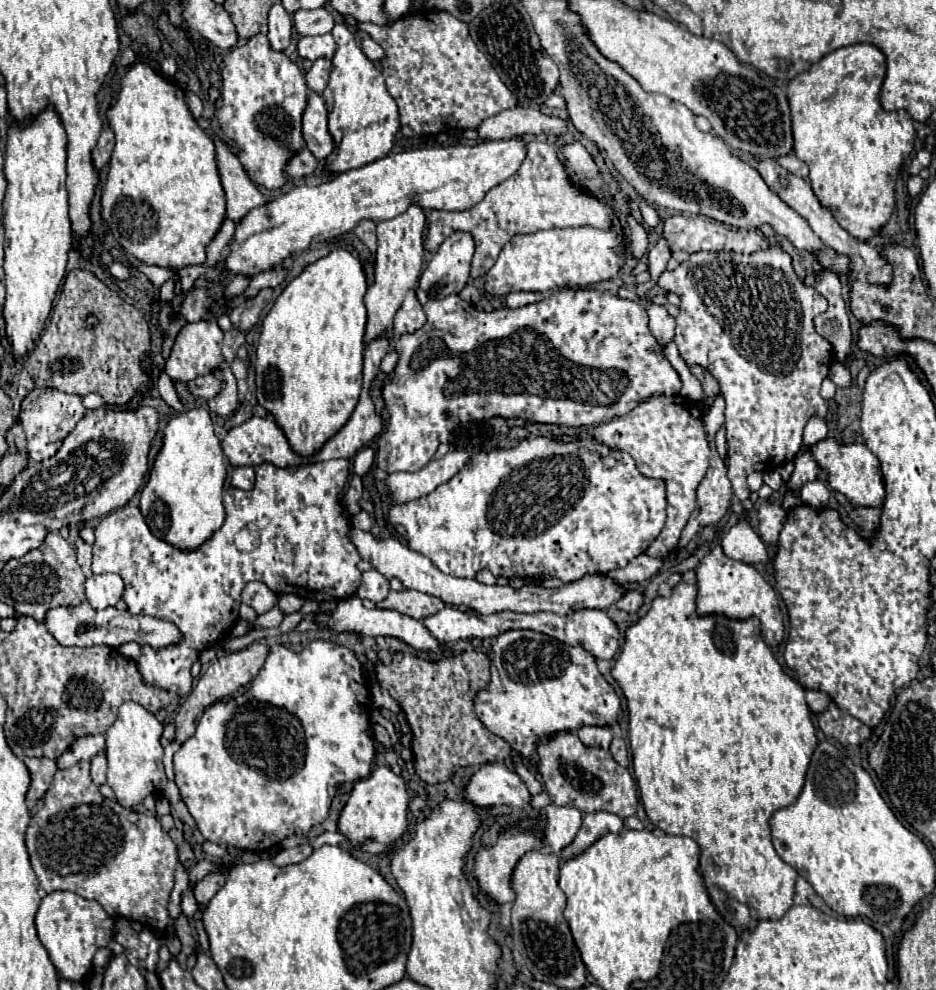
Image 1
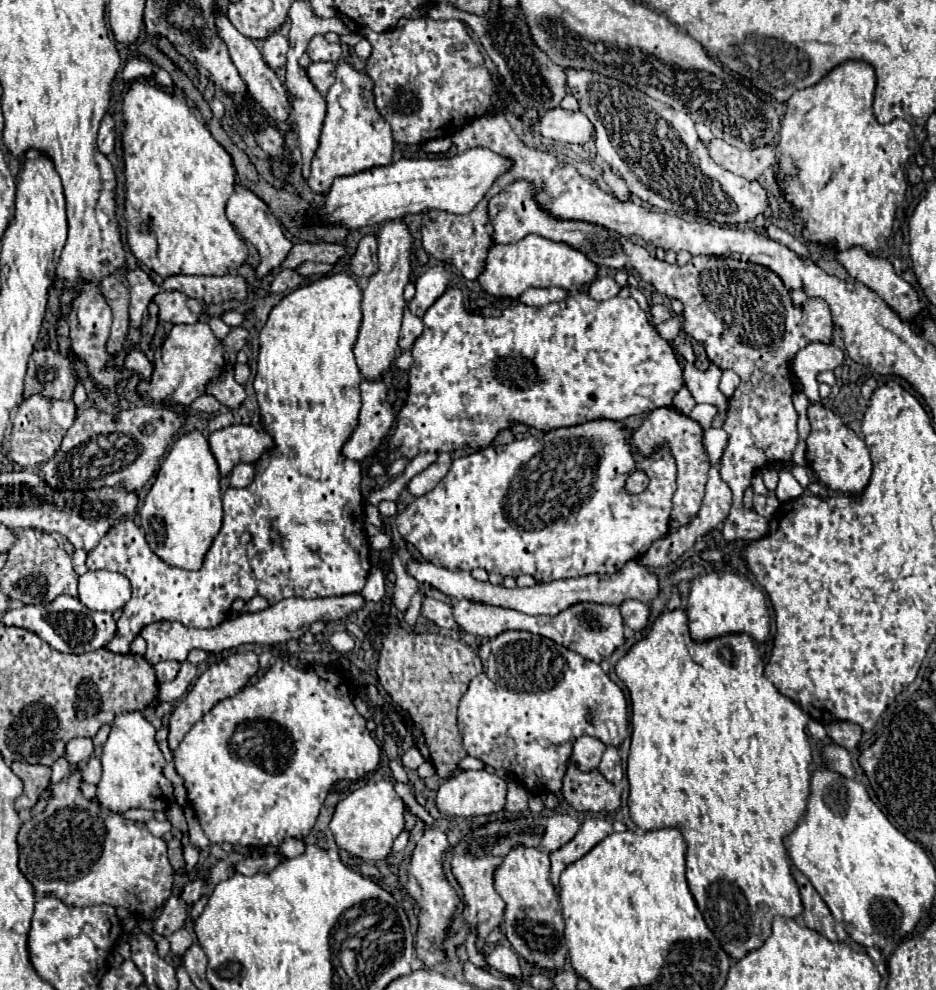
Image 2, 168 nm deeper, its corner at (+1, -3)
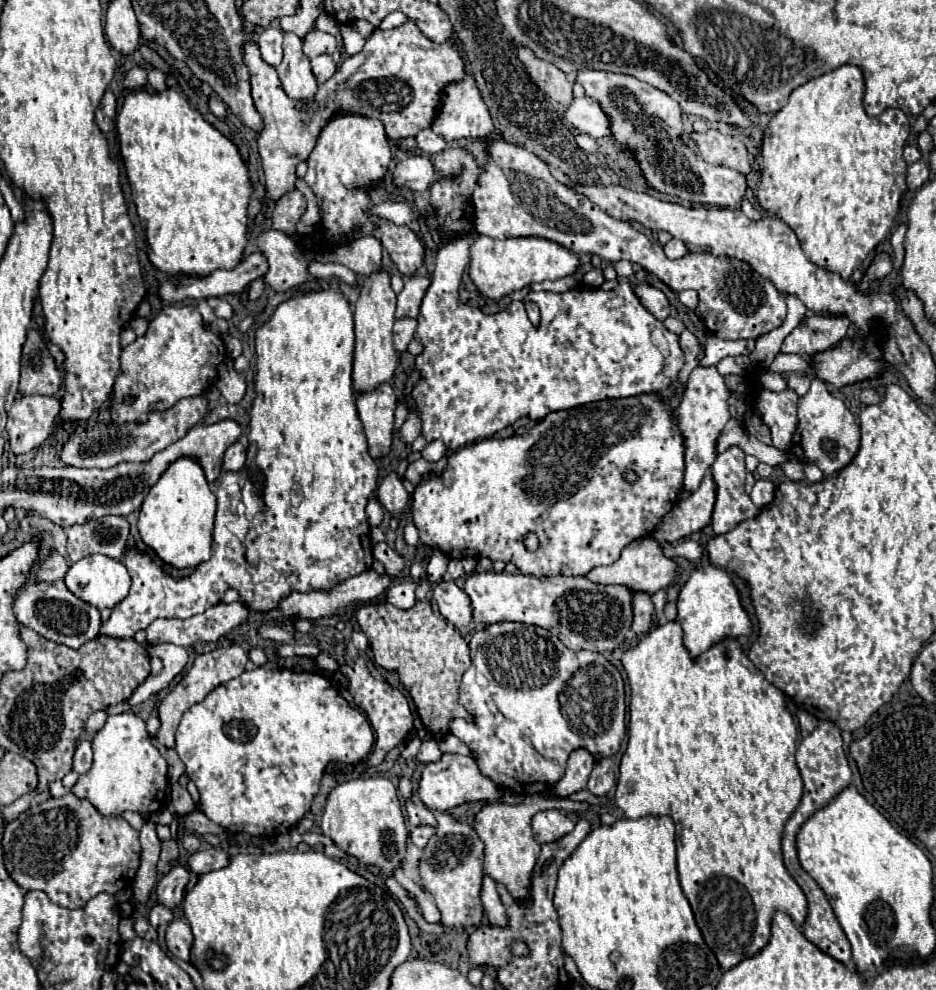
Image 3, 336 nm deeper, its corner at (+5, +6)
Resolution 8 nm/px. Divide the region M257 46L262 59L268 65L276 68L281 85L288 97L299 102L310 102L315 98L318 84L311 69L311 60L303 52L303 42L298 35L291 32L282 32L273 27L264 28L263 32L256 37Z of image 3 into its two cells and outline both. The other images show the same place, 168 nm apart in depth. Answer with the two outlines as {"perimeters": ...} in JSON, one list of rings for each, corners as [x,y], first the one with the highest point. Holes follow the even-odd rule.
{"perimeters":[[[[270,26],[264,28],[263,32],[256,37],[256,42],[265,63],[278,68],[283,58],[282,30]]],[[[283,32],[283,58],[276,68],[281,85],[288,97],[299,102],[315,98],[318,84],[311,69],[311,60],[303,52],[303,42],[298,35]]]]}

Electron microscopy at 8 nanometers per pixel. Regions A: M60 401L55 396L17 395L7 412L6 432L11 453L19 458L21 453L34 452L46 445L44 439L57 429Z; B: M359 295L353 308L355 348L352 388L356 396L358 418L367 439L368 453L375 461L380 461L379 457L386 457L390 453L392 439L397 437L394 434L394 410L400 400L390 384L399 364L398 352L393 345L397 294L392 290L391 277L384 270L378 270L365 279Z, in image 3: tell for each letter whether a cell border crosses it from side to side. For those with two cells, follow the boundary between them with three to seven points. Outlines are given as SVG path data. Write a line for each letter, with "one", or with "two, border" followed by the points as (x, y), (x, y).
A: one
B: two, border (389, 382), (382, 382), (373, 389), (364, 391), (356, 396)

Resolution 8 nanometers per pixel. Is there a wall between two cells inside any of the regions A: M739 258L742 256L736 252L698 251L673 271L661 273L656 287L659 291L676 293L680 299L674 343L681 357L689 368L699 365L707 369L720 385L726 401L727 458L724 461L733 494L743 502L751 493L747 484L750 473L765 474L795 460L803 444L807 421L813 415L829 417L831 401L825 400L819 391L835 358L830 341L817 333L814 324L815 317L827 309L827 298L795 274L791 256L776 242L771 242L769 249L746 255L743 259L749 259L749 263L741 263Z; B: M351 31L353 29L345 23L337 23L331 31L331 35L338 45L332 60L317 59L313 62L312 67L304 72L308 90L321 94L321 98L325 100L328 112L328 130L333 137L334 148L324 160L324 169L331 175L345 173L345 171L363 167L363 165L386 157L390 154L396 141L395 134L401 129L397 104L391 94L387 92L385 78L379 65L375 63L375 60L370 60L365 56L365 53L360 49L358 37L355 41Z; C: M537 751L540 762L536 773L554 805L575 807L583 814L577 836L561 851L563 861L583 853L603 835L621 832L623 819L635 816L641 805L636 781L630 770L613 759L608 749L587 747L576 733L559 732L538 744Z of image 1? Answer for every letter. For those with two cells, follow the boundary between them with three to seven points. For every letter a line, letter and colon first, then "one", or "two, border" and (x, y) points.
A: one
B: two, border (332, 60), (329, 78), (322, 90), (322, 94)
C: two, border (583, 815), (587, 812), (605, 810), (616, 814), (622, 819)

